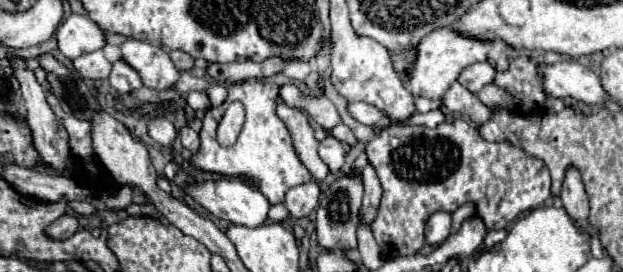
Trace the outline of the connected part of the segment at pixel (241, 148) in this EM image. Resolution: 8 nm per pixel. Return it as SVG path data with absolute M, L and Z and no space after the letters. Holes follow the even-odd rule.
M248 80L248 82L230 84L226 100L220 106L206 110L206 116L202 120L202 130L200 130L202 144L200 144L200 150L190 158L190 162L196 170L202 170L202 172L212 172L212 174L222 174L222 176L240 176L246 180L254 180L252 184L260 188L260 192L272 204L282 204L290 188L306 184L308 180L312 180L312 176L306 170L306 166L300 162L292 146L292 138L290 138L286 124L276 116L276 96L278 96L276 90L278 86L268 80ZM234 100L240 100L244 104L246 122L244 122L244 130L240 132L236 144L230 148L224 148L216 142L216 128L228 104Z

